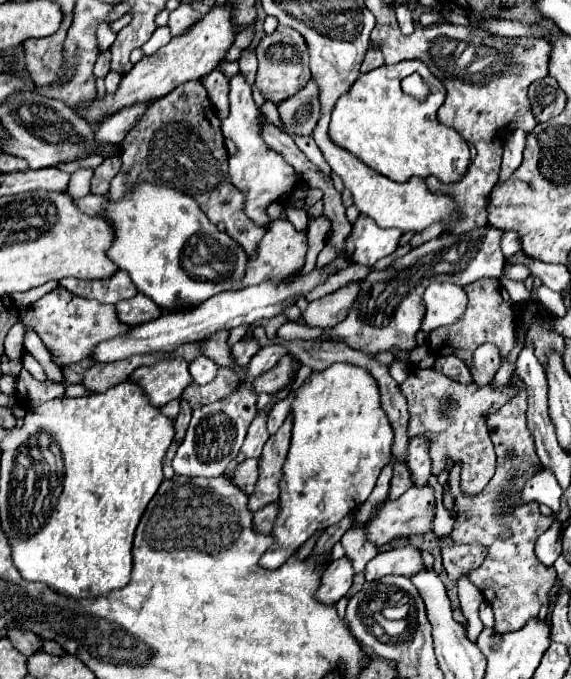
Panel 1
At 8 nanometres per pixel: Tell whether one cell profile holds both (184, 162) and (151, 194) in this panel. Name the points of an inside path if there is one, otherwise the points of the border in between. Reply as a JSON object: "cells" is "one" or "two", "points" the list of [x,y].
{"cells":"two","points":[[110,197],[113,200],[118,200],[137,182],[149,181],[154,185],[171,187],[179,192],[187,193],[196,200],[196,203],[207,217]]}

